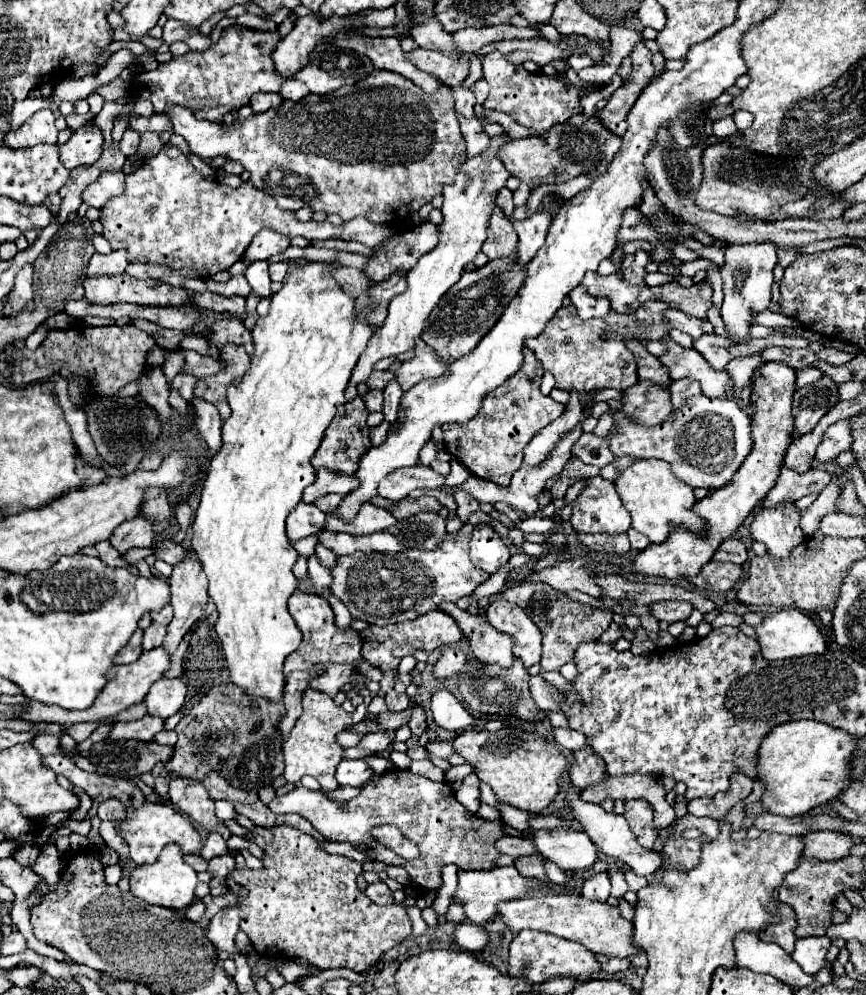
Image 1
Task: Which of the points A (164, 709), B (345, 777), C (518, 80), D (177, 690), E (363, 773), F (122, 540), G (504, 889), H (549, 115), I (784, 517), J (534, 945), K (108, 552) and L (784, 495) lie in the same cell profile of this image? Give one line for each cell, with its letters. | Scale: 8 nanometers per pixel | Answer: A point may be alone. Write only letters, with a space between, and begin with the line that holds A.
A D
B E
C H
F
G
I
J
K
L

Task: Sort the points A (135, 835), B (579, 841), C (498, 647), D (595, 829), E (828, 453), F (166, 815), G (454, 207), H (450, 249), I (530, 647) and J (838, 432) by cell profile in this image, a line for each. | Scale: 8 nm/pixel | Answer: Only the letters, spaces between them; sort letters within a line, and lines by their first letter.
A F
B
C
D
E J
G H
I

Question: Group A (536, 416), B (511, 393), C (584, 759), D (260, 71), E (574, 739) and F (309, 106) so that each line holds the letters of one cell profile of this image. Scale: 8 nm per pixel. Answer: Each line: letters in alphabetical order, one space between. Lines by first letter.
A B
C
D
E
F

